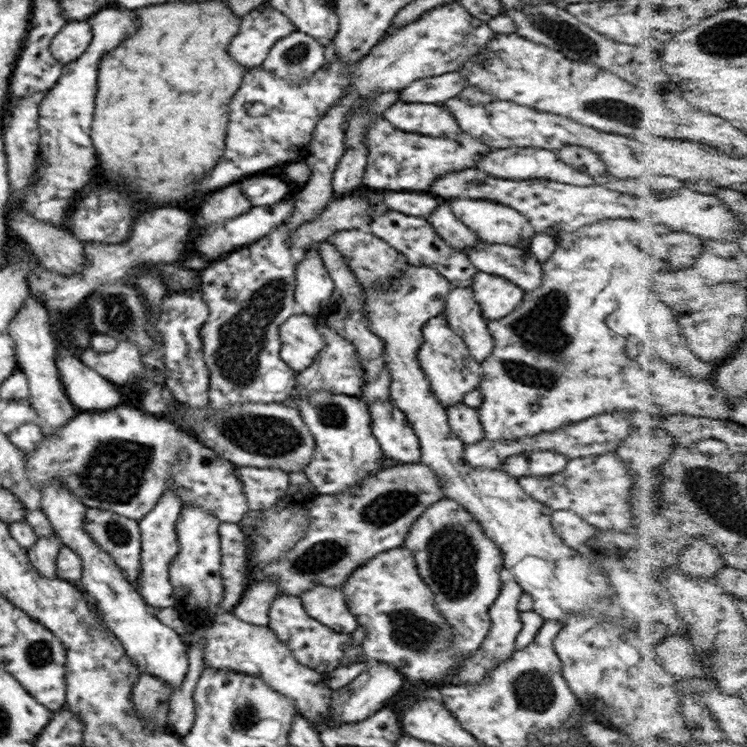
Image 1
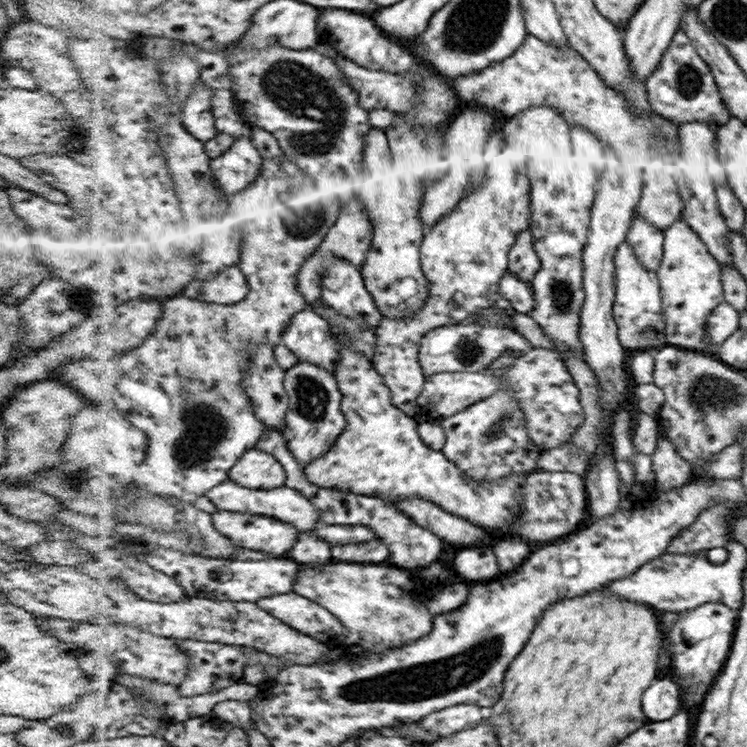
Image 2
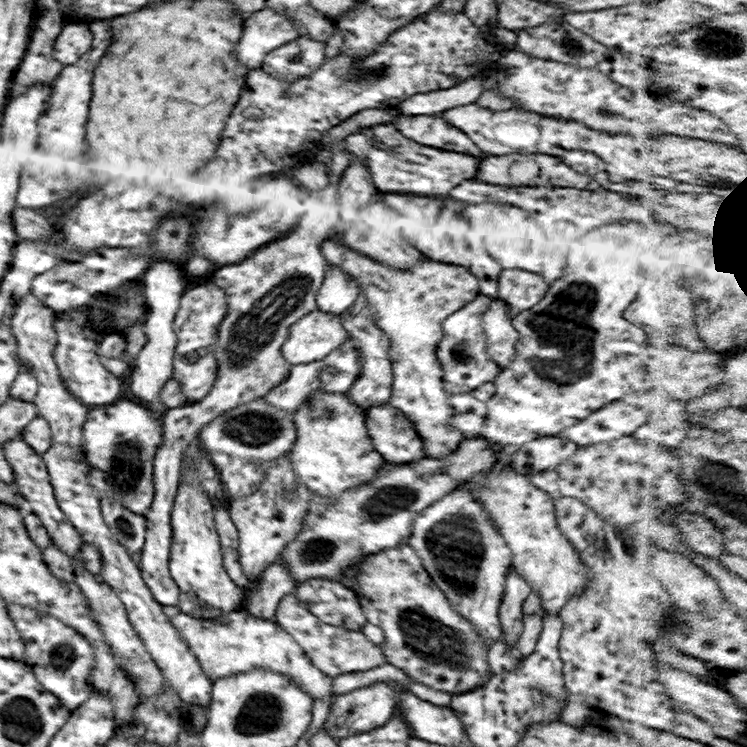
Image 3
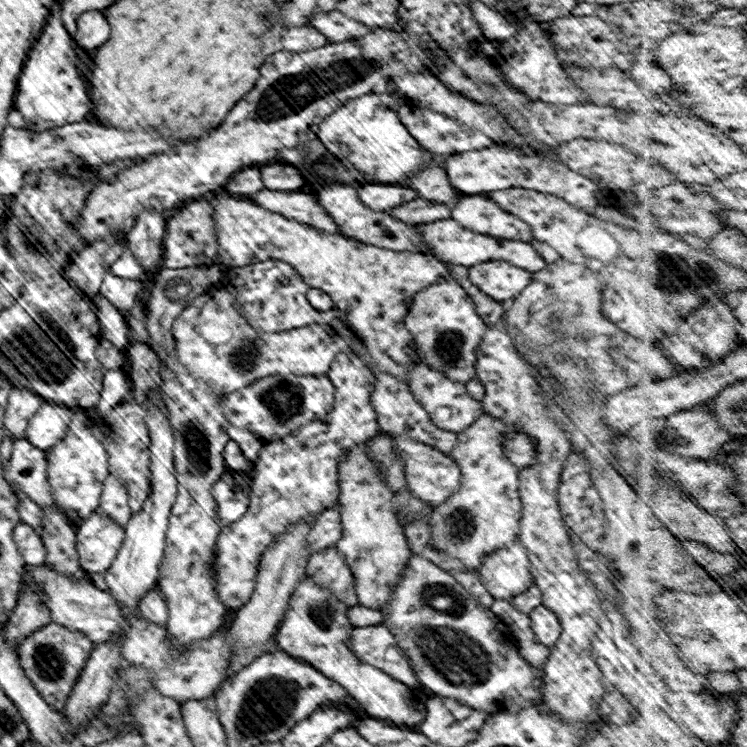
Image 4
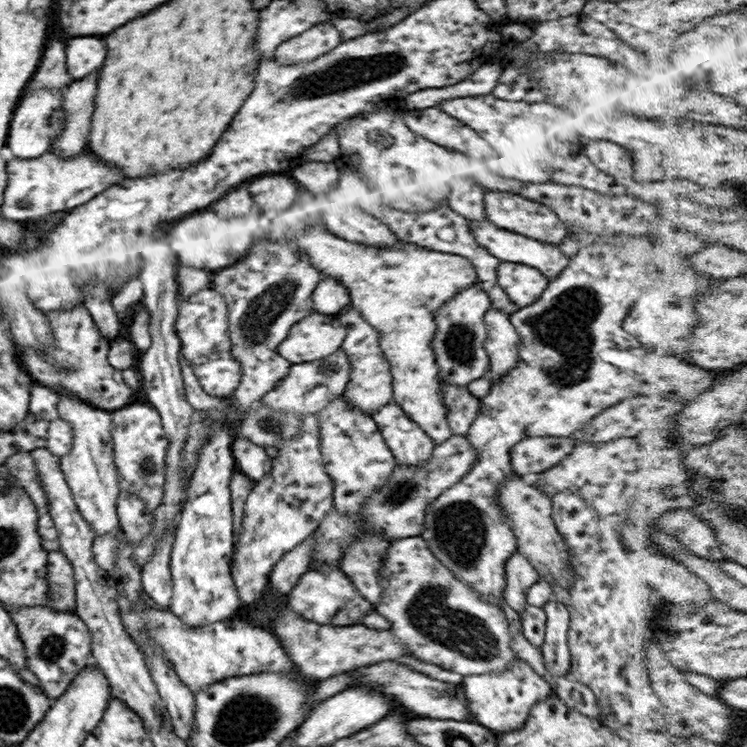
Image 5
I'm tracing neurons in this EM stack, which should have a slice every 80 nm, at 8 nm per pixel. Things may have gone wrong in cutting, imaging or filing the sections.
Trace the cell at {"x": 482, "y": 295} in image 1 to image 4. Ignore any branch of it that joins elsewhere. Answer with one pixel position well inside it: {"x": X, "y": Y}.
{"x": 501, "y": 280}

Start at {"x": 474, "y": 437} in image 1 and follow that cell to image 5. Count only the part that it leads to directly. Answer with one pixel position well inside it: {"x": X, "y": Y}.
{"x": 462, "y": 409}

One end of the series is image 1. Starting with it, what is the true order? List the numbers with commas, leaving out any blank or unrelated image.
1, 3, 5, 2, 4

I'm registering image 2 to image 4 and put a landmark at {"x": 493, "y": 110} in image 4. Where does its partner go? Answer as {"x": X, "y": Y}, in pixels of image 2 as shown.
{"x": 243, "y": 632}

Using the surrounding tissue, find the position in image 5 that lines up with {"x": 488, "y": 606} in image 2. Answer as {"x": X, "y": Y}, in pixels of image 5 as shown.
{"x": 268, "y": 149}

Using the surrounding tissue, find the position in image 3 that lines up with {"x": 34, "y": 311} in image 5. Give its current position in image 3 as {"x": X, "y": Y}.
{"x": 30, "y": 305}

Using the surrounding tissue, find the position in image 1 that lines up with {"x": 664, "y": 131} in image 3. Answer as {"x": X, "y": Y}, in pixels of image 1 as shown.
{"x": 669, "y": 129}

